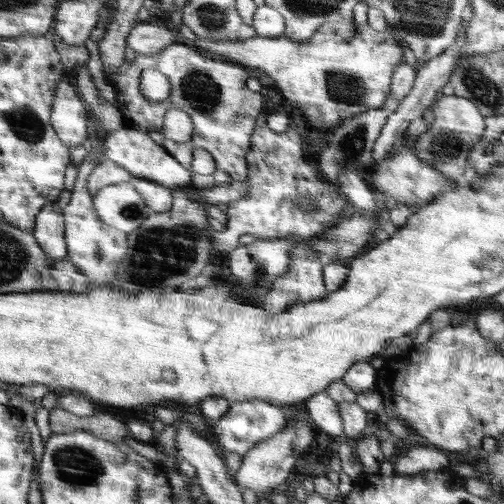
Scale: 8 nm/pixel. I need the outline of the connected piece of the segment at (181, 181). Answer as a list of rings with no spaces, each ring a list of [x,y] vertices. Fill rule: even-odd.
[[[123,126],[121,129],[108,132],[103,140],[104,159],[122,166],[133,178],[147,179],[170,190],[191,188],[194,176],[212,175],[214,160],[205,152],[199,150],[193,160],[191,170],[187,170],[177,162],[167,151],[152,140],[148,133],[138,132],[134,128]]]

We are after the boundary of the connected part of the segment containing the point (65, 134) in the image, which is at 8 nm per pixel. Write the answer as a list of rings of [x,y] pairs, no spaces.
[[[72,84],[58,86],[57,98],[54,98],[52,124],[58,139],[70,149],[78,147],[86,140],[86,110],[82,100],[76,96]]]

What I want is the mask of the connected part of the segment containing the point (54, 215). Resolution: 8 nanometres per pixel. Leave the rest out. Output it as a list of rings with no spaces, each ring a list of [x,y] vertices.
[[[46,206],[38,214],[37,229],[34,230],[34,238],[55,259],[63,259],[68,253],[68,242],[65,238],[66,223],[61,208]]]

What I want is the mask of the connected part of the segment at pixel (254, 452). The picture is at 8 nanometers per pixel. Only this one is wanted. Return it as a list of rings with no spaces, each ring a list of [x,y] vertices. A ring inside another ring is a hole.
[[[297,412],[288,416],[286,420],[283,430],[258,442],[258,445],[254,445],[254,448],[242,456],[242,464],[233,474],[234,483],[240,492],[243,493],[246,489],[253,490],[255,493],[274,491],[278,484],[282,484],[288,478],[298,457],[302,456],[306,448],[312,444],[313,426],[310,426],[306,416],[298,415]]]

